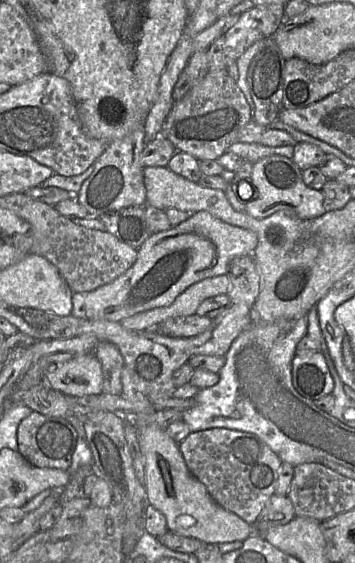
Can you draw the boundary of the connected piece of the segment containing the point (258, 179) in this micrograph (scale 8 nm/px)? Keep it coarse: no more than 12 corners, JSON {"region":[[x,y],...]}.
{"region":[[290,158],[253,164],[255,219],[284,211],[300,219],[326,210],[321,190],[305,185]]}

